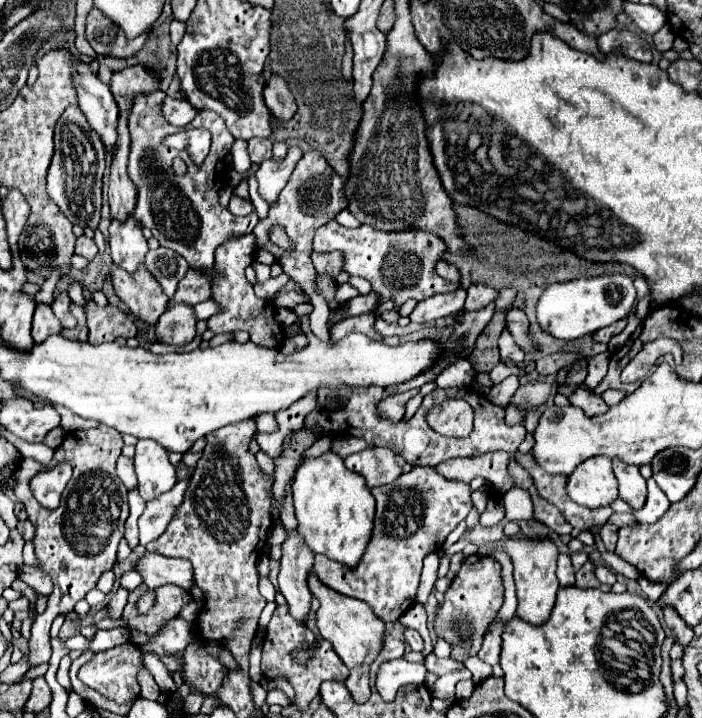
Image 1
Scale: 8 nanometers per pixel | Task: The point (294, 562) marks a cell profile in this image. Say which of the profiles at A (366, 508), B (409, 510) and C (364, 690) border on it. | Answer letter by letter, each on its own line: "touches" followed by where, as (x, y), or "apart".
A: touches (296, 521)
B: touches (312, 563)
C: touches (309, 586)

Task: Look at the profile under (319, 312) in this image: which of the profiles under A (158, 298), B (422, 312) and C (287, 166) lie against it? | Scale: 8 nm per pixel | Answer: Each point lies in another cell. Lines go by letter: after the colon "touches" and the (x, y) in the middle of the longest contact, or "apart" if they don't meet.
A: apart
B: apart
C: touches (287, 180)

